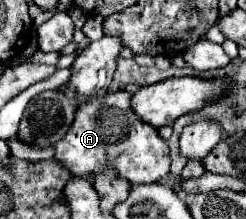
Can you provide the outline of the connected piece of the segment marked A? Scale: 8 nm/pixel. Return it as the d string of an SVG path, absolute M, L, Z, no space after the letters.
M118 89L106 91L104 95L92 95L80 101L74 109L74 119L66 135L52 145L54 159L74 177L96 177L98 173L102 173L104 167L112 167L118 177L130 181L132 185L142 185L154 183L162 179L162 175L168 175L168 145L160 139L158 131L152 125L142 123L138 119L138 115L130 107L130 99L132 93Z

